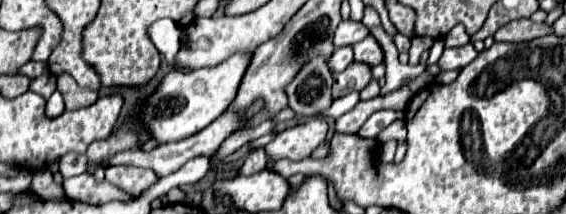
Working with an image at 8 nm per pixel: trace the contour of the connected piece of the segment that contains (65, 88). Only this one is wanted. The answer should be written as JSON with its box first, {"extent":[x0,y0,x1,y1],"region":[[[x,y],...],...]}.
{"extent":[57,74,99,110],"region":[[[61,74],[57,78],[57,90],[61,92],[67,110],[75,110],[75,108],[81,108],[81,106],[91,106],[99,98],[99,94],[95,90],[85,90],[85,88],[77,86],[75,80],[71,80],[71,76],[67,76],[67,74]]]}

